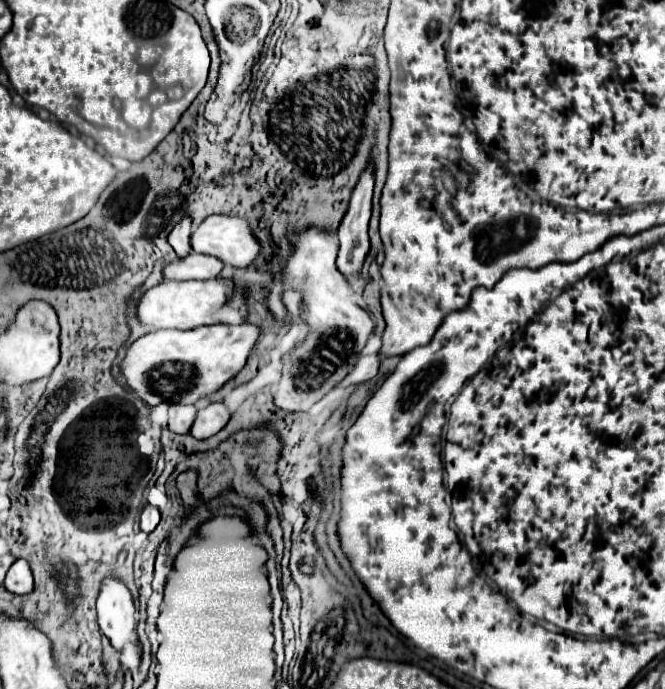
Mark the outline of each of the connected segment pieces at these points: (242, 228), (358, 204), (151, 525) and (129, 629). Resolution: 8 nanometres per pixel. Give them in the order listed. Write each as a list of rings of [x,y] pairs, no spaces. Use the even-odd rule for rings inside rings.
[[[208,216],[192,234],[192,250],[200,254],[210,254],[234,268],[248,268],[262,252],[258,238],[254,236],[250,224],[240,216]]]
[[[368,162],[352,190],[348,210],[338,228],[340,252],[336,264],[338,270],[344,274],[360,272],[362,262],[370,250],[368,220],[372,210],[372,190],[374,190],[374,162]]]
[[[146,506],[142,516],[140,516],[140,530],[144,534],[150,534],[158,526],[158,522],[160,522],[160,512],[156,508],[152,508],[152,506]]]
[[[108,574],[102,578],[96,610],[98,610],[98,624],[116,650],[122,650],[128,640],[136,642],[138,646],[136,622],[134,622],[134,610],[136,610],[134,598],[118,576]]]

